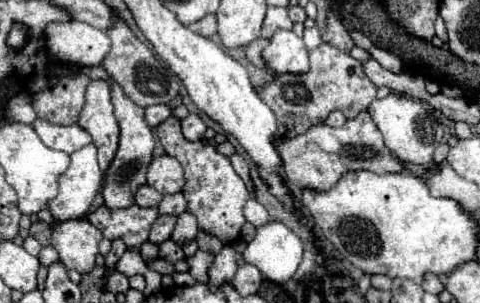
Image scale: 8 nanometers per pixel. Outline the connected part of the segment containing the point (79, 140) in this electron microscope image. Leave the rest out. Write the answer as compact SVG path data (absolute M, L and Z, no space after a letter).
M37 119L33 123L33 129L47 147L59 149L65 153L73 153L91 143L91 135L77 123L75 125L55 125L45 119Z

